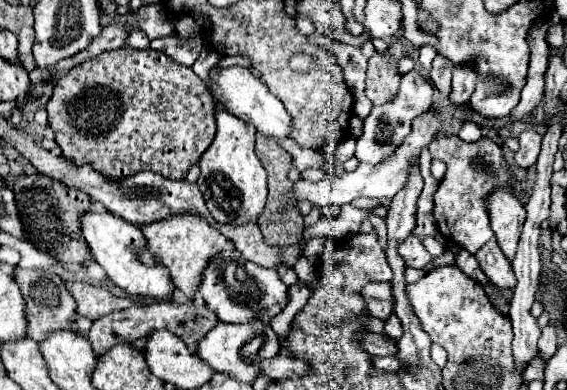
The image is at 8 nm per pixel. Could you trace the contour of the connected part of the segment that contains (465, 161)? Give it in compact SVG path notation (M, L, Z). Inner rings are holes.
M455 134L439 136L429 144L429 152L431 158L439 158L447 164L445 178L435 192L433 216L437 220L437 228L447 240L475 254L481 246L485 246L487 240L493 238L493 230L489 226L489 210L485 210L487 194L493 194L493 190L515 190L519 182L513 176L511 166L505 162L503 148L489 138L465 142Z

